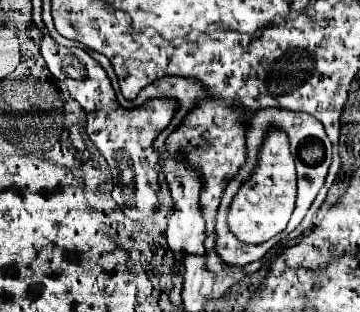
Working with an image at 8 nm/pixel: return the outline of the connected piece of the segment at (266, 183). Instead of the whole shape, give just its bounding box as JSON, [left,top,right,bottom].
[227,130,297,244]

